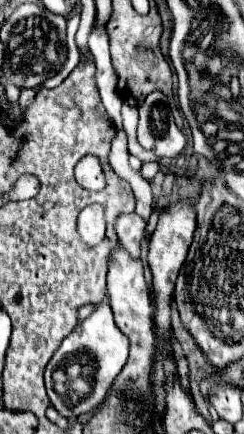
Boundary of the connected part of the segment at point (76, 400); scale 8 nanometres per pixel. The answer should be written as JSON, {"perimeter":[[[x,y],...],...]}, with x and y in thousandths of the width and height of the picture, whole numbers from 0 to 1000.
{"perimeter":[[[443,698],[393,703],[377,726],[344,735],[238,800],[189,841],[180,892],[221,942],[262,961],[320,961],[385,947],[434,919],[451,882],[525,827],[525,776],[475,753]]]}

